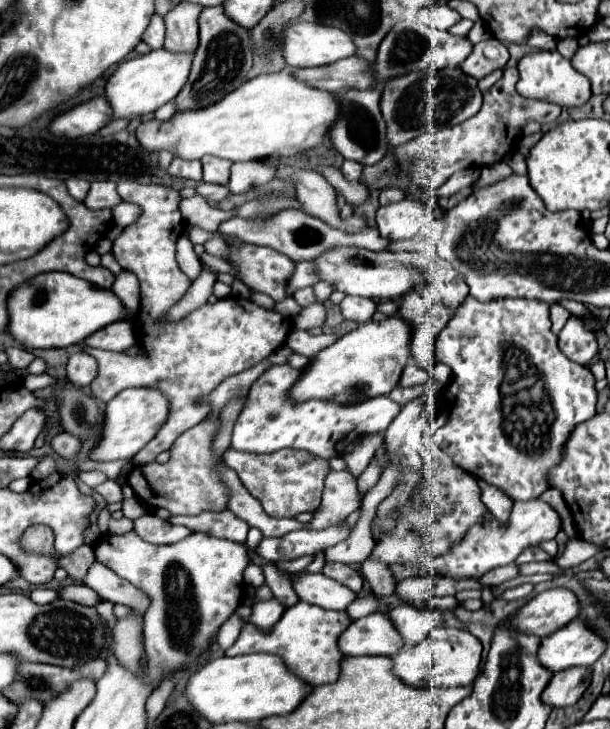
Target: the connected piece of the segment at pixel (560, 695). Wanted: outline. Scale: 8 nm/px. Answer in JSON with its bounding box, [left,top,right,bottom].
[543,667,593,707]

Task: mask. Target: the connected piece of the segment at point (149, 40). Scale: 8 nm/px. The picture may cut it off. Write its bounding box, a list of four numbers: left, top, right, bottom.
[143,13,165,49]

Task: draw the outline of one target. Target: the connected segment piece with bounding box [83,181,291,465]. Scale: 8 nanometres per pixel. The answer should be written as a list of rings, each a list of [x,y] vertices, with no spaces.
[[[119,181],[119,195],[123,201],[141,207],[141,215],[135,223],[127,225],[123,233],[113,241],[113,255],[119,265],[133,271],[141,283],[141,309],[137,313],[137,337],[147,357],[109,353],[91,349],[83,343],[83,351],[93,355],[99,363],[97,377],[91,383],[91,391],[101,401],[111,401],[119,391],[127,387],[155,387],[165,391],[171,411],[167,423],[159,433],[133,457],[135,465],[151,463],[161,451],[167,451],[173,441],[187,429],[207,417],[207,407],[197,405],[197,399],[205,399],[223,379],[237,375],[271,353],[283,347],[289,335],[289,321],[277,311],[267,311],[249,299],[225,297],[215,305],[203,305],[197,313],[189,313],[179,323],[165,323],[159,317],[173,307],[189,289],[191,280],[179,269],[175,259],[175,243],[185,231],[185,223],[179,211],[179,191],[163,185],[143,185],[135,181]]]

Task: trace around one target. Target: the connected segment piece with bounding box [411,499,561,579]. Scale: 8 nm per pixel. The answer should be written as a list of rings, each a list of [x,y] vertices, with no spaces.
[[[541,499],[515,501],[507,525],[501,525],[497,519],[491,519],[485,525],[475,525],[469,529],[469,533],[463,537],[463,541],[459,545],[449,549],[449,553],[437,557],[437,559],[417,559],[411,565],[417,567],[419,571],[435,569],[439,575],[447,575],[447,577],[455,577],[455,579],[477,577],[499,565],[513,563],[517,559],[517,555],[527,547],[535,547],[541,541],[555,539],[559,529],[561,529],[561,519],[549,503],[545,503]]]

